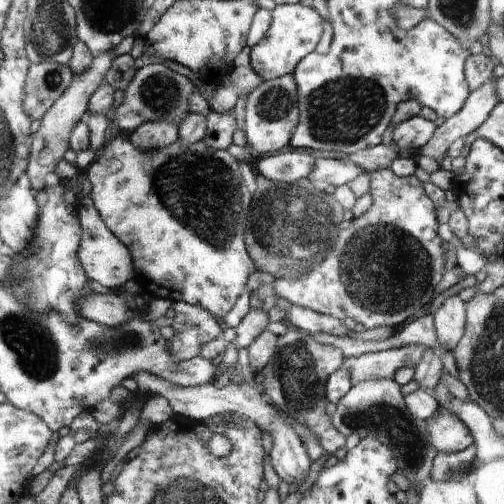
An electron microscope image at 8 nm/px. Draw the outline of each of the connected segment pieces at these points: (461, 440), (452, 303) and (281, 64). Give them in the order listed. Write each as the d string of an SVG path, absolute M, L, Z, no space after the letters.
M452 413L435 414L427 422L427 431L438 453L455 453L473 443L473 434Z
M456 293L447 298L434 314L437 342L444 349L453 351L463 339L466 315L465 302Z
M302 3L276 5L271 10L271 23L266 34L251 50L251 65L254 72L262 81L291 75L298 62L315 50L324 25L326 23L315 8L306 7Z

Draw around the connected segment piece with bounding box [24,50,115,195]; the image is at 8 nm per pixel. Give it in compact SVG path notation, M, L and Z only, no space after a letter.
M113 51L104 53L99 57L93 57L91 65L86 72L76 75L73 81L68 85L64 94L46 112L41 118L40 127L31 140L30 160L27 166L25 179L31 182L31 191L33 195L38 194L40 190L46 188L46 185L53 179L52 172L60 160L64 159L64 154L69 148L69 138L72 130L81 118L88 111L88 103L94 91L100 86L106 71L110 68L114 60Z

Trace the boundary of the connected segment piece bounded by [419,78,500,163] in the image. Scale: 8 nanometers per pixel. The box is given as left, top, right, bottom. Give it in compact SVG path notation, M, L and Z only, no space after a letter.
M492 78L480 88L470 91L464 106L436 127L430 140L419 150L420 154L441 163L453 142L462 137L471 138L475 130L486 123L490 111L500 102L495 92L496 83L497 79Z

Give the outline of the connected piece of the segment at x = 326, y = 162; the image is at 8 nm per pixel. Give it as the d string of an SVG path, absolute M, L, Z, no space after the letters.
M315 158L315 163L310 174L314 181L326 181L332 186L347 185L364 171L350 160Z

